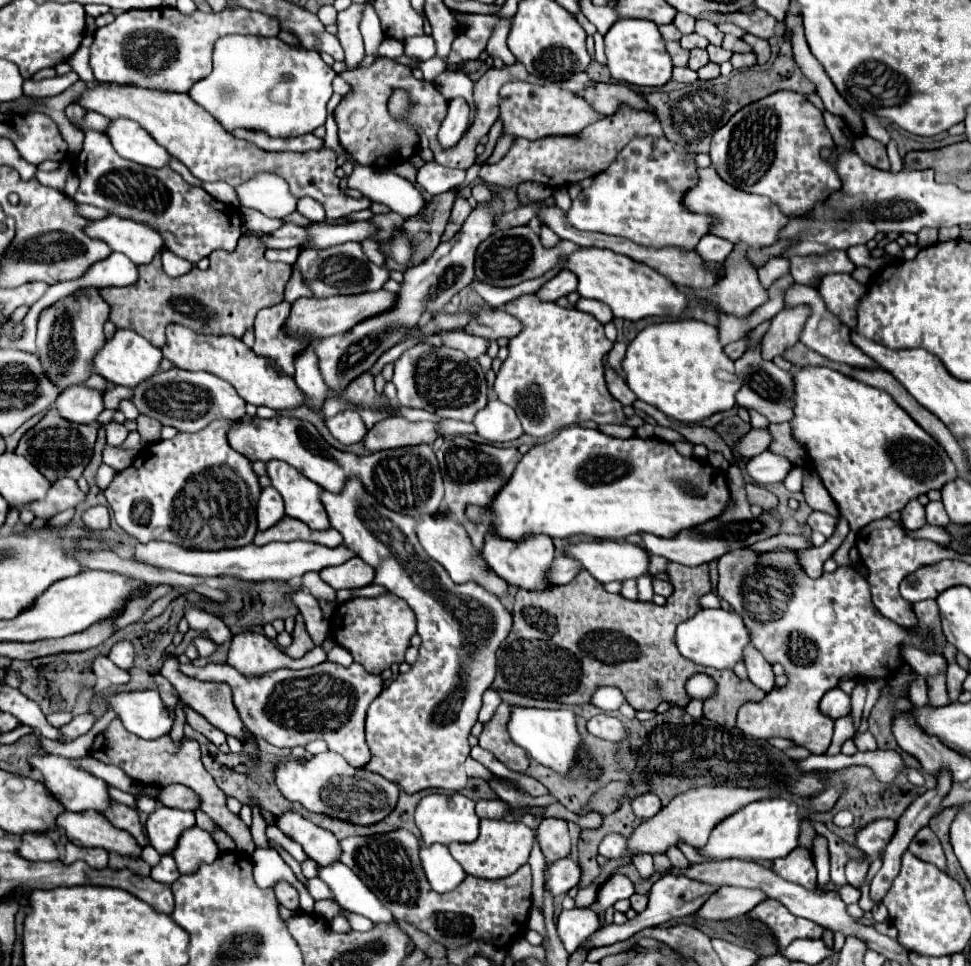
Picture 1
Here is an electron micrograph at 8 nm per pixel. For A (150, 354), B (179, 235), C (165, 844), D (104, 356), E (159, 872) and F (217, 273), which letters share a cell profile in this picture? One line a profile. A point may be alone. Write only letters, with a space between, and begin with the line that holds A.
A D
B
C
E
F

